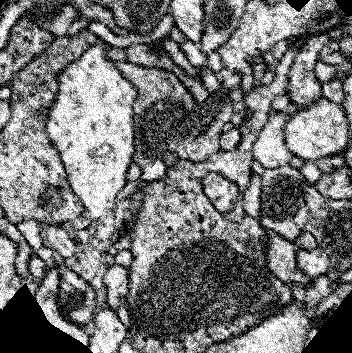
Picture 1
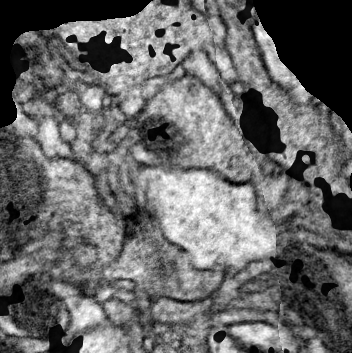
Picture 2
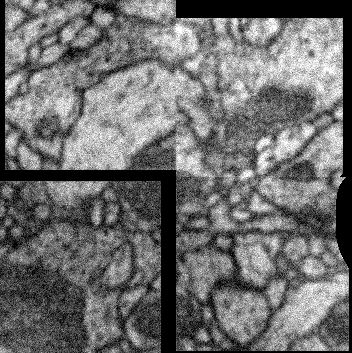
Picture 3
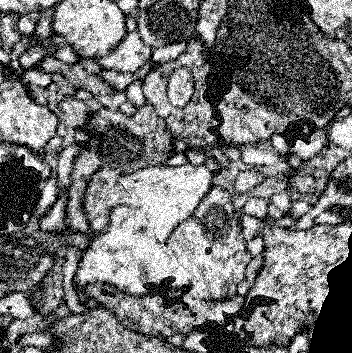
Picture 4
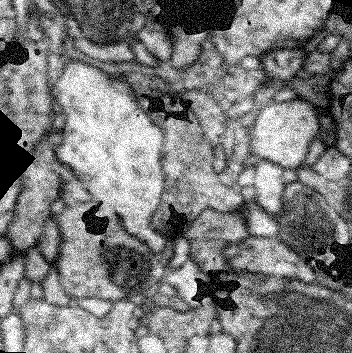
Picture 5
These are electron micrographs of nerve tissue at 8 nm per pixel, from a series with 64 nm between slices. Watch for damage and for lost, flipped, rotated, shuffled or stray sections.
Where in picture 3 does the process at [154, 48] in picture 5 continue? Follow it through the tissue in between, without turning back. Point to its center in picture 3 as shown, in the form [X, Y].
[289, 145]

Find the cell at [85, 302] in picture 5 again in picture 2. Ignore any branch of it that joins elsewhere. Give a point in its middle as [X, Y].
[149, 88]

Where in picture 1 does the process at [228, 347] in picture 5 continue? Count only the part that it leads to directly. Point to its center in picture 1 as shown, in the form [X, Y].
[116, 277]

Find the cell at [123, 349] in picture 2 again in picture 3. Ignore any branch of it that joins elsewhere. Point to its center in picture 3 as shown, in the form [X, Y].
[244, 317]

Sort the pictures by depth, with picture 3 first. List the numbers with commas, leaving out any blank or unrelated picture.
3, 1, 4, 2, 5

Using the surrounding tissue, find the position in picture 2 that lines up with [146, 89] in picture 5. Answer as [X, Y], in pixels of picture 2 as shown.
[228, 288]

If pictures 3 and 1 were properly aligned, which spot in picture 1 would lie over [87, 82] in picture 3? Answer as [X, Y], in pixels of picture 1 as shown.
[39, 136]

